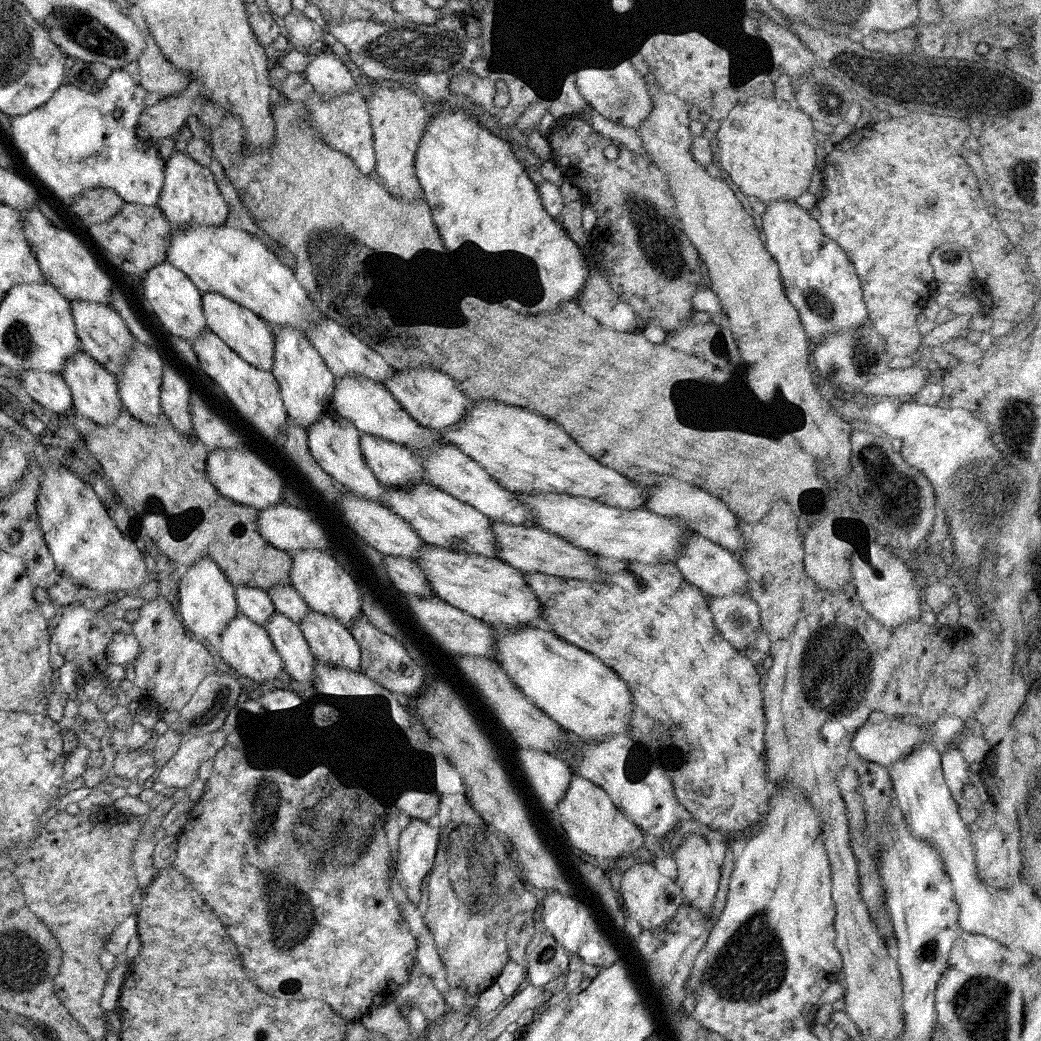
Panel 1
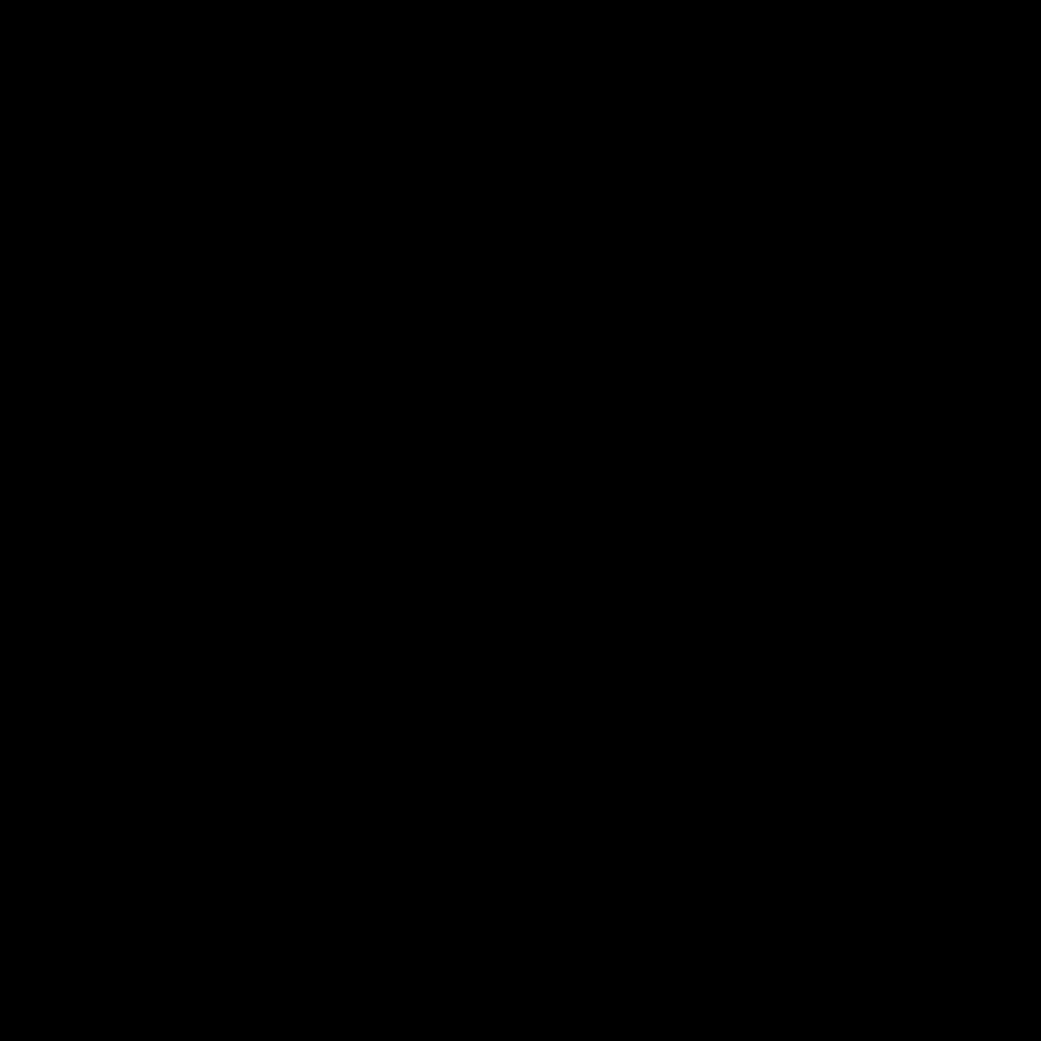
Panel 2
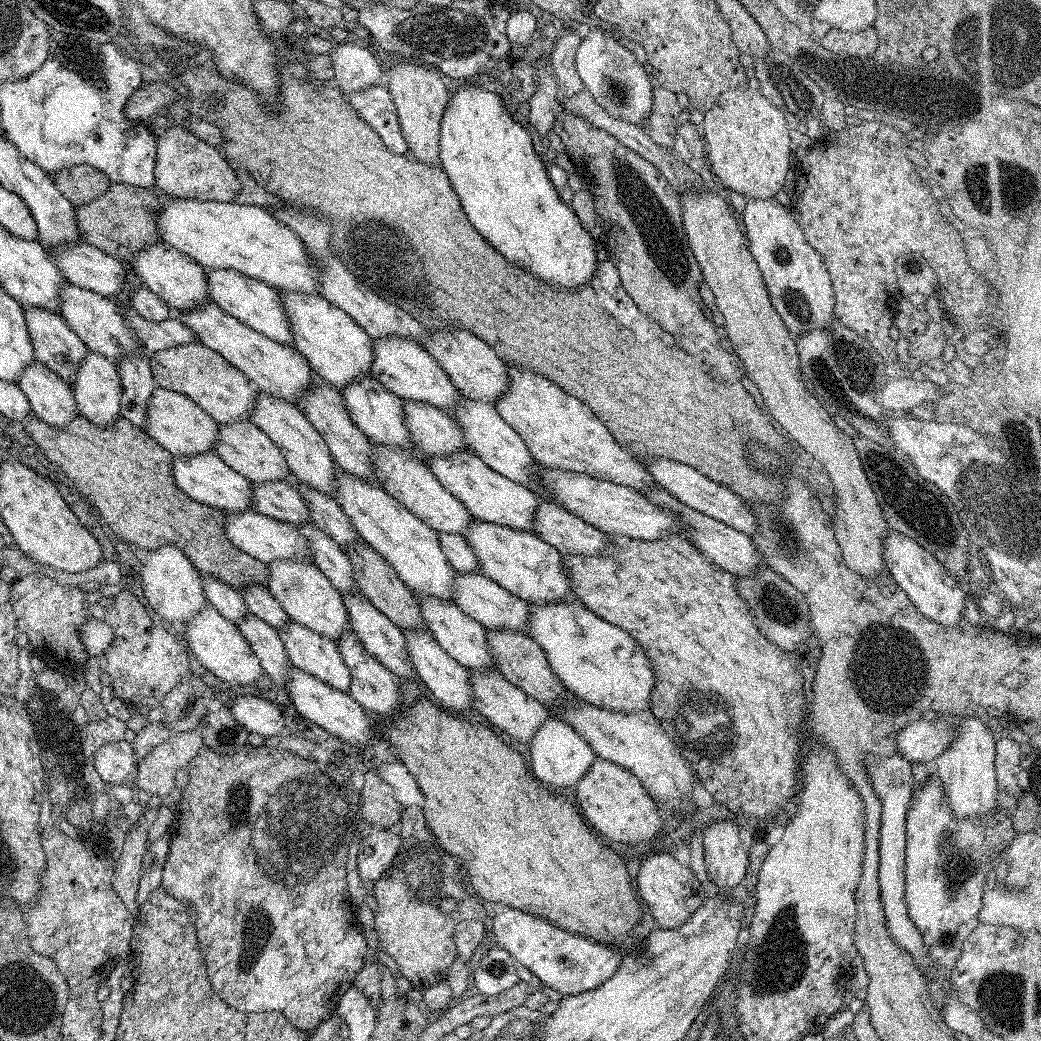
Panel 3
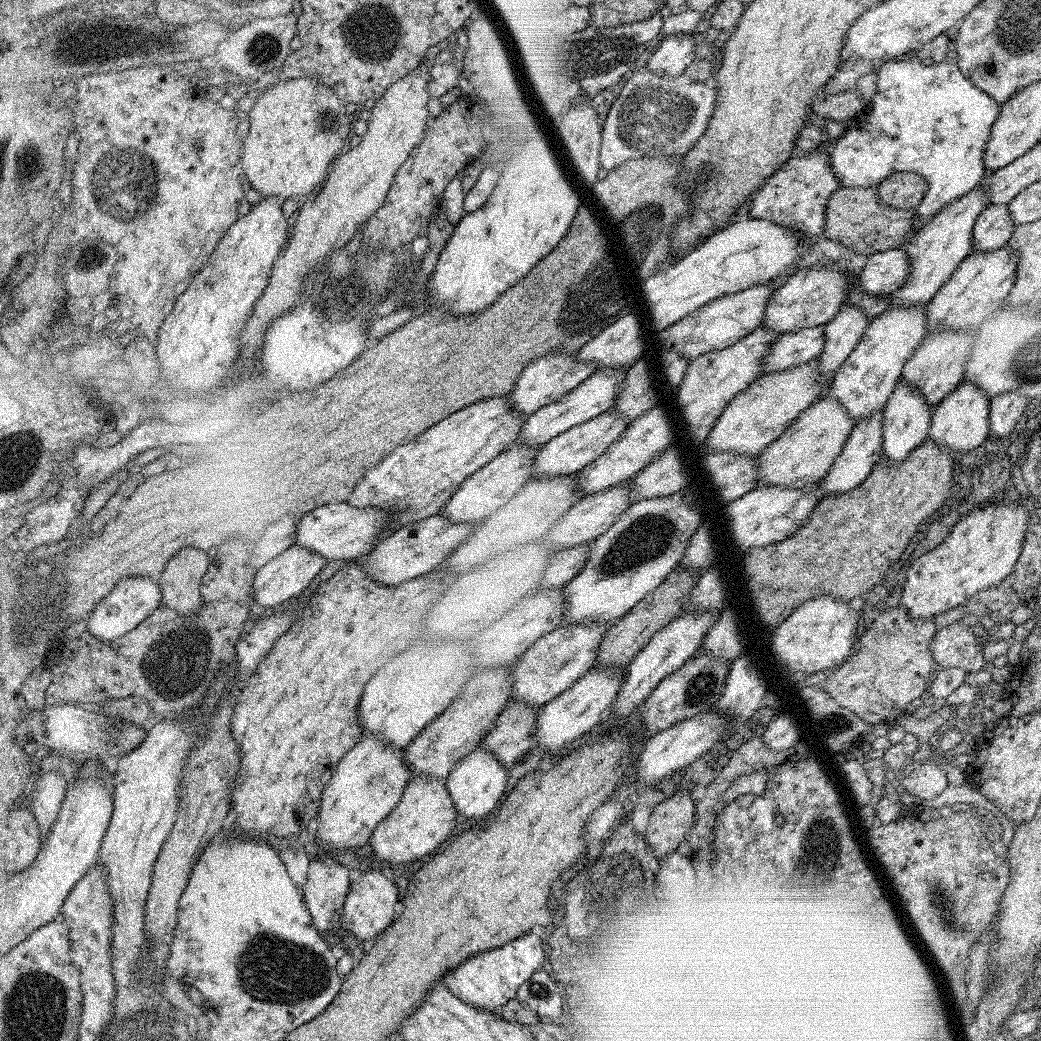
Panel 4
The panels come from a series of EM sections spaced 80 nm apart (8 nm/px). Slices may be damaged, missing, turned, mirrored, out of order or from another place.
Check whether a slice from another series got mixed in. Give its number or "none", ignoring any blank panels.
none

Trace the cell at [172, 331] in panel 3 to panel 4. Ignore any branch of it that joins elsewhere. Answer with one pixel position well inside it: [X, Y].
[796, 348]

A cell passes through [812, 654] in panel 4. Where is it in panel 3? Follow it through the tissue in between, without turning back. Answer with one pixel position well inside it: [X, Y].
[172, 587]

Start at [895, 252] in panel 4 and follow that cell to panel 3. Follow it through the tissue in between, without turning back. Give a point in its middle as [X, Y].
[88, 267]

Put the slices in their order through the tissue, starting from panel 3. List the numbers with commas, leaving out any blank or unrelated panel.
3, 1, 4

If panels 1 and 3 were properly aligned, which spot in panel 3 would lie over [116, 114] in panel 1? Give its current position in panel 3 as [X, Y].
[104, 91]

